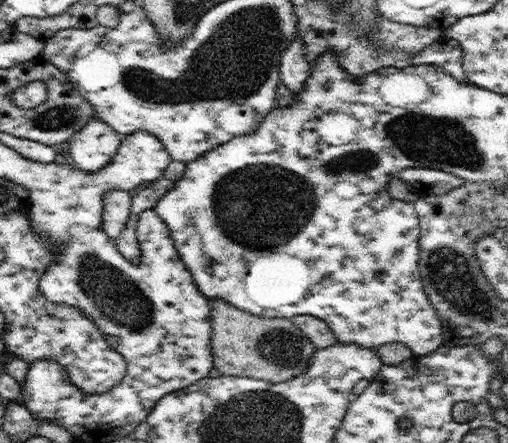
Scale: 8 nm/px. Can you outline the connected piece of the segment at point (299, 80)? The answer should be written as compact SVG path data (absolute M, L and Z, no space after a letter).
M298 35L288 48L284 50L279 66L280 81L286 84L286 88L298 97L306 88L306 80L310 78L310 62L304 56L304 43L302 36Z

